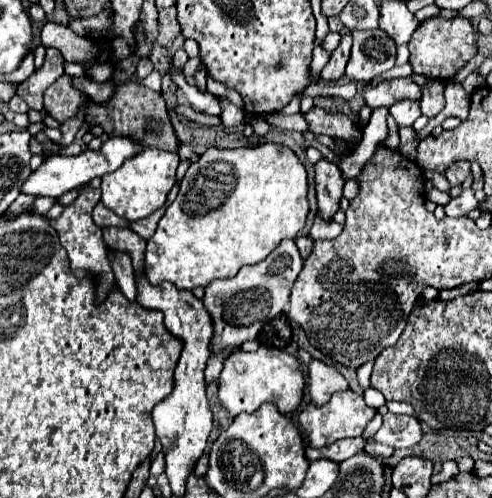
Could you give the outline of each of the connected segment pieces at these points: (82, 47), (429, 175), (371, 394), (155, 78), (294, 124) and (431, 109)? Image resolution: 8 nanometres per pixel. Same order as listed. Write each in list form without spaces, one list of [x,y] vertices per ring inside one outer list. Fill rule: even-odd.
[[[52,22],[47,23],[41,30],[41,44],[45,48],[53,47],[60,51],[67,62],[80,64],[90,61],[101,49],[89,39],[76,35],[67,26]]]
[[[427,171],[424,173],[424,177],[426,180],[431,180],[434,187],[439,189],[440,191],[448,192],[452,187],[449,181],[447,181],[445,176],[442,174]]]
[[[369,387],[367,391],[365,391],[365,401],[371,405],[371,407],[375,407],[375,409],[379,409],[381,405],[385,405],[385,397],[383,397],[383,393],[381,391],[377,391],[377,389],[373,389],[373,387]]]
[[[153,71],[151,75],[147,75],[145,79],[139,79],[137,75],[133,75],[131,81],[139,83],[139,85],[143,85],[143,87],[149,87],[149,89],[153,89],[153,91],[161,91],[161,75],[159,75],[157,71]]]
[[[275,113],[275,115],[267,115],[265,121],[271,127],[285,129],[285,131],[299,131],[299,133],[305,133],[307,131],[307,123],[305,123],[305,119],[303,119],[301,113],[297,113],[297,115],[281,115],[281,113]]]
[[[431,79],[427,87],[423,87],[423,99],[421,99],[421,113],[429,119],[433,119],[435,115],[441,113],[441,109],[445,107],[445,99],[443,99],[443,83]]]

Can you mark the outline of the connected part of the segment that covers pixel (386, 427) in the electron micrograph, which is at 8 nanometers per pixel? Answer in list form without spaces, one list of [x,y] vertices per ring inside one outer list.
[[[387,413],[387,415],[383,415],[381,429],[375,433],[375,441],[401,449],[401,447],[417,445],[421,441],[421,435],[423,433],[421,433],[417,417]]]

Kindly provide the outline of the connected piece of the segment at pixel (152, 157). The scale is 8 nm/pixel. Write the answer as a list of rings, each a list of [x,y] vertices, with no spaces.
[[[145,149],[131,159],[127,159],[117,171],[103,175],[101,183],[101,203],[111,209],[115,215],[125,217],[129,221],[137,221],[149,217],[155,209],[163,207],[167,193],[175,185],[175,169],[179,165],[179,155],[171,155],[159,149]]]

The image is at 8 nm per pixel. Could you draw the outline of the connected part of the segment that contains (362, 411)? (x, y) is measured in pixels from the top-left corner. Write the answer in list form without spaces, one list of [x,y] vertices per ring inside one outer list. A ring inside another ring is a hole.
[[[351,389],[341,391],[339,395],[333,395],[331,401],[323,407],[315,407],[315,405],[307,405],[301,415],[299,415],[299,425],[309,441],[311,447],[327,447],[331,443],[335,443],[337,439],[343,437],[359,437],[363,433],[363,429],[367,427],[367,423],[375,417],[375,409],[371,409],[361,395],[353,393]]]

